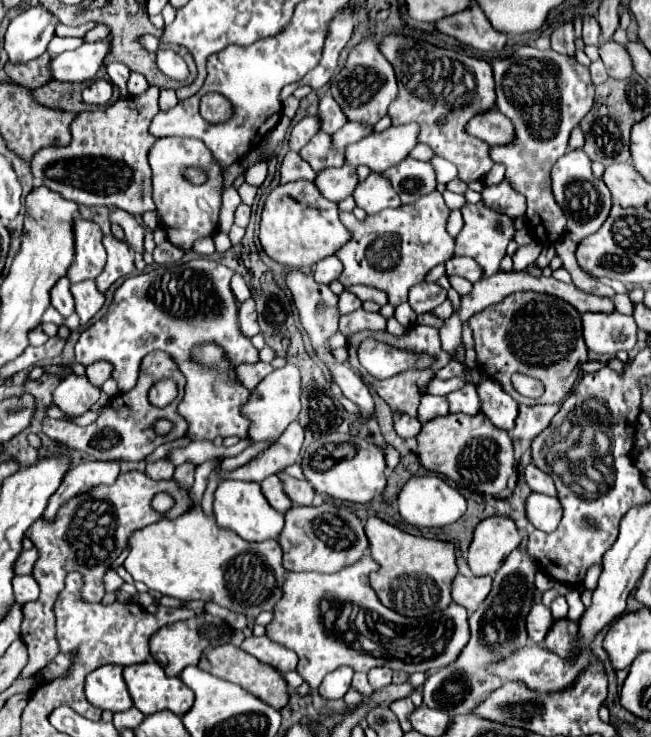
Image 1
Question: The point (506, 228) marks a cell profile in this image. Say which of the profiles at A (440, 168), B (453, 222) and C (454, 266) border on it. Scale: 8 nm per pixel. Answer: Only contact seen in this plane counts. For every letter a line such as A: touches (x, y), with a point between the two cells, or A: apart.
A: apart
B: touches (463, 223)
C: touches (474, 262)

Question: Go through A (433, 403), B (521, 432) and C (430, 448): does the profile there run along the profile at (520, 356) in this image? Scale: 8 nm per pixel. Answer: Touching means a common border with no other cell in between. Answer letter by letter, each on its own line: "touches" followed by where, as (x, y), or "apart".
A: apart
B: touches (539, 403)
C: apart

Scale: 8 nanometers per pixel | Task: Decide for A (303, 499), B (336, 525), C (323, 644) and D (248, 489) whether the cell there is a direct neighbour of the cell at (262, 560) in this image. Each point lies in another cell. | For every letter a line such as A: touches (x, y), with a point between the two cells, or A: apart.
A: apart
B: touches (282, 555)
C: touches (282, 591)
D: touches (239, 535)

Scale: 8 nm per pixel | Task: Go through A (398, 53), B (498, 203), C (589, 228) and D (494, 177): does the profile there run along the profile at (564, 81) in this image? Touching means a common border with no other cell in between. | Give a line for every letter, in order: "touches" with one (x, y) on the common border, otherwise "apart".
A: touches (494, 83)
B: touches (518, 194)
C: touches (553, 194)
D: touches (503, 168)

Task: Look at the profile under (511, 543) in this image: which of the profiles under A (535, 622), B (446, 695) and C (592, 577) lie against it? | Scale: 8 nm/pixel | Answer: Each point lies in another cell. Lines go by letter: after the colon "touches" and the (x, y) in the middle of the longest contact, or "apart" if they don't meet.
A: apart
B: touches (503, 561)
C: apart

